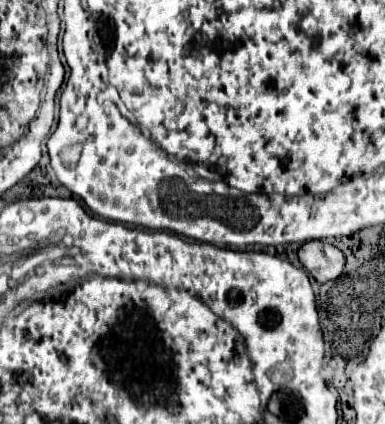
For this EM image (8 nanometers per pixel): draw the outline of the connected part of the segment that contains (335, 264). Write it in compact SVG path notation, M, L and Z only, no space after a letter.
M321 240L305 242L299 248L299 260L307 274L311 274L319 284L339 278L345 268L343 252Z

